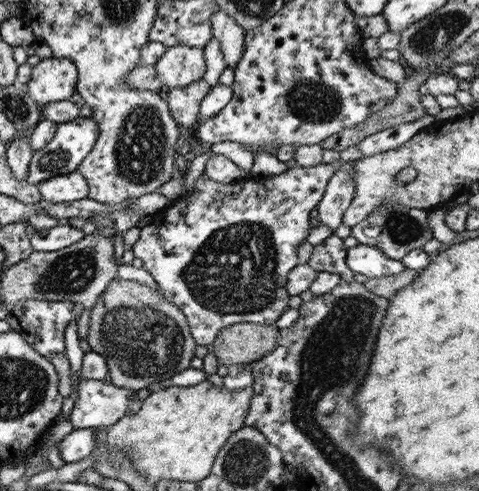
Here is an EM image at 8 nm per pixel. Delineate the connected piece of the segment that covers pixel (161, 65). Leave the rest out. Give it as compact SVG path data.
M185 45L172 46L165 49L155 64L156 75L162 82L162 90L187 86L196 80L202 78L206 69L204 54L202 49L195 47L186 47Z

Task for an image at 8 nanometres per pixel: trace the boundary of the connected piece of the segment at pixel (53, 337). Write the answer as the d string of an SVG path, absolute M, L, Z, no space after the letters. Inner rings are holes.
M27 299L17 301L4 319L9 323L10 330L19 333L35 352L48 359L52 354L64 353L63 330L81 311L82 305L71 301Z

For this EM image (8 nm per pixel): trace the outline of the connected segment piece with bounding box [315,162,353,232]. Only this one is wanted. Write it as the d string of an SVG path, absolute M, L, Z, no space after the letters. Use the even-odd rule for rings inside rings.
M345 162L328 179L324 194L315 214L321 224L332 232L341 224L343 212L349 207L353 195L353 162Z

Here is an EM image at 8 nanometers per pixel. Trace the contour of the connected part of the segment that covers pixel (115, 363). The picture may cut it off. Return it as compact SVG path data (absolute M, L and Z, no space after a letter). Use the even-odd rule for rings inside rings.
M120 278L111 280L94 302L89 315L86 341L91 351L105 359L110 383L135 391L154 387L161 380L167 380L173 374L179 374L189 368L189 361L193 358L194 348L197 346L190 335L184 314L177 307L168 303L155 290L139 282Z

